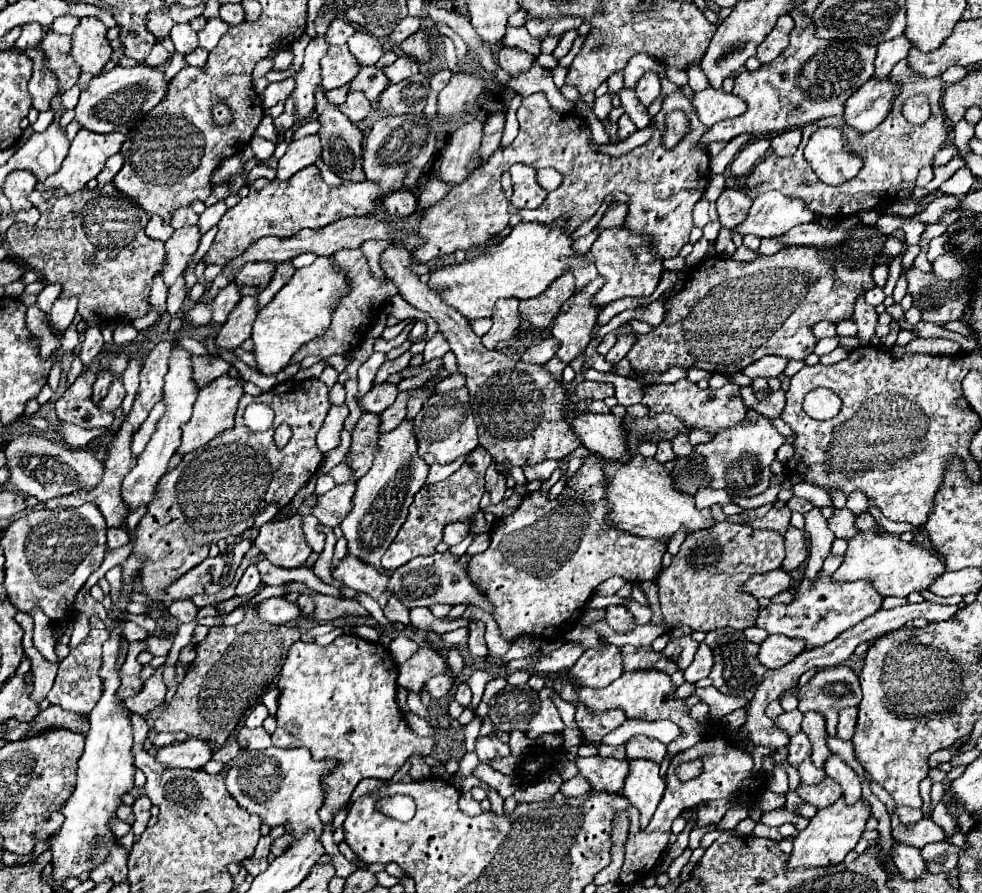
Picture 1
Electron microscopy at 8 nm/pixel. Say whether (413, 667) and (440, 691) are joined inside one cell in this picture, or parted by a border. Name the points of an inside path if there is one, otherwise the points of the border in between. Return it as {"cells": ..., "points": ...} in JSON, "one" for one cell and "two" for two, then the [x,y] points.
{"cells":"two","points":[[425,687],[425,683],[430,678],[432,678],[432,676],[437,676],[438,674],[450,672]]}

